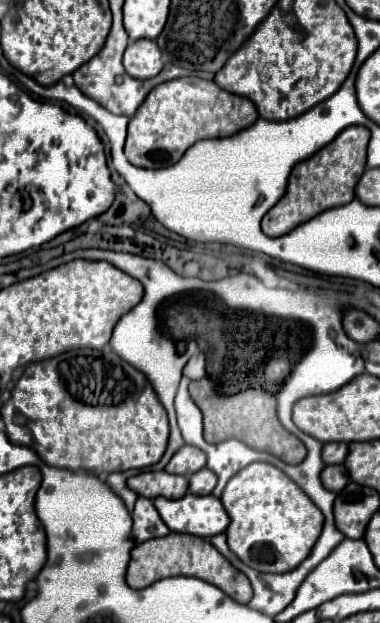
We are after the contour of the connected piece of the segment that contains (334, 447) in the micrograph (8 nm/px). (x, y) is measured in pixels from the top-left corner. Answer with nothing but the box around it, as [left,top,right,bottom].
[323,442,347,464]

